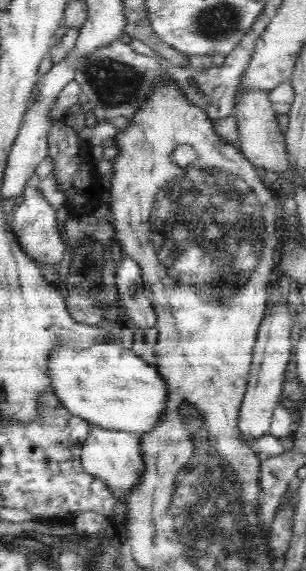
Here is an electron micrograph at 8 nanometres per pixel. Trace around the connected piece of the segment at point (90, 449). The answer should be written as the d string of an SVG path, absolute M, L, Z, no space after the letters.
M95 425L91 427L89 437L81 450L84 471L98 481L106 482L106 487L114 497L118 497L118 502L126 501L126 497L132 495L145 474L145 463L140 451L140 436L141 434L121 430L106 430Z

